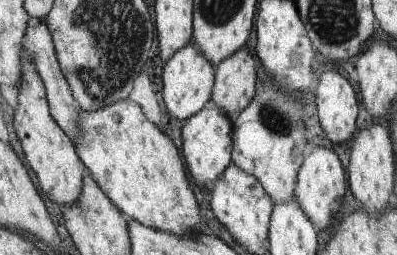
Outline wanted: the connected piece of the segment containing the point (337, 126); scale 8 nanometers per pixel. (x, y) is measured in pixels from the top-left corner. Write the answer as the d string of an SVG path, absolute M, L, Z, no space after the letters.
M335 69L321 75L315 94L318 118L326 135L326 142L347 143L355 135L357 125L357 97L353 87Z

